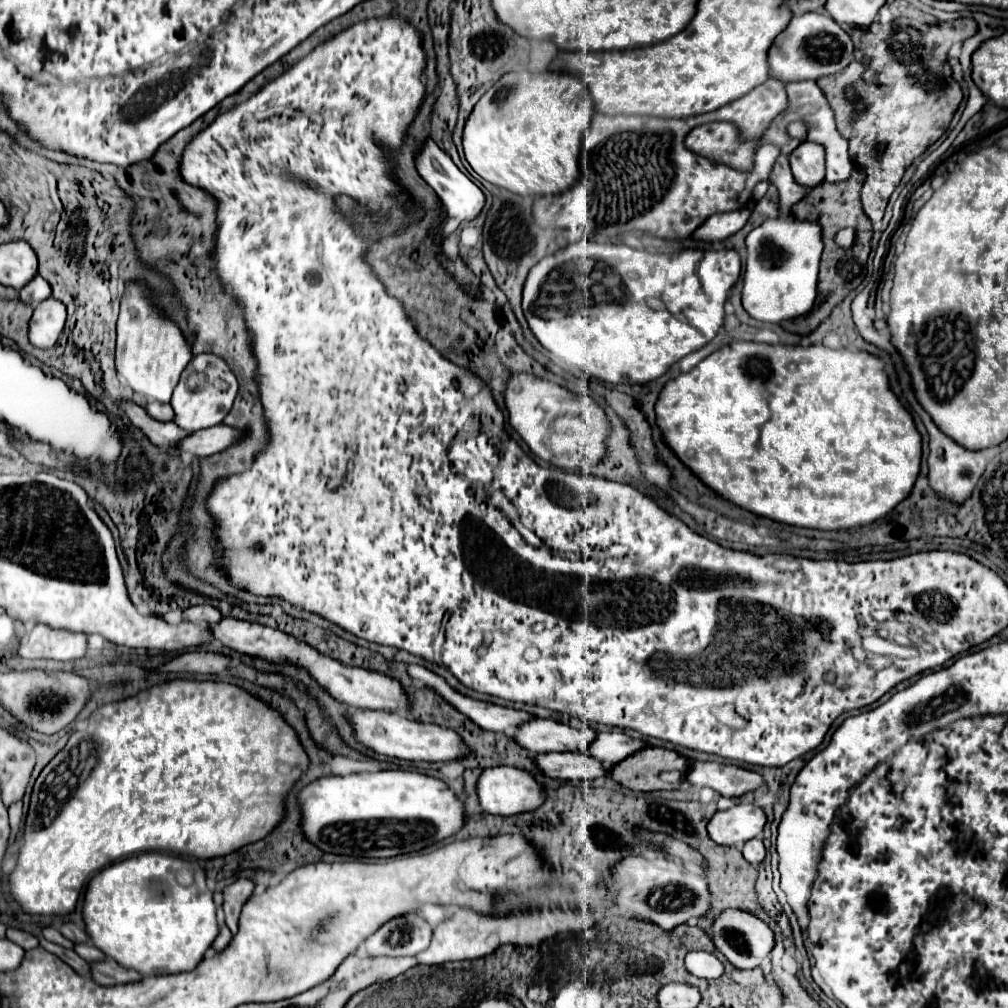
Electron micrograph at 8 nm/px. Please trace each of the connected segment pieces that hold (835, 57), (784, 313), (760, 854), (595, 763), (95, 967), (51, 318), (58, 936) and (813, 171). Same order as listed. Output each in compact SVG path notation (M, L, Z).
M822 13L798 15L792 17L788 27L778 35L780 43L770 47L770 77L780 79L782 83L800 81L800 79L820 79L824 75L832 75L842 71L850 61L852 55L852 39L850 35L830 17Z
M794 217L766 219L746 237L746 271L742 287L742 305L758 321L780 323L784 319L808 313L816 299L818 263L824 249L822 227L814 221Z
M750 839L746 845L744 845L744 857L748 863L754 863L758 865L760 861L764 861L766 857L766 849L764 849L764 843L760 839Z
M544 753L536 755L536 765L552 779L572 781L592 781L598 777L606 777L610 769L604 769L602 761L594 759L586 753Z
M102 959L90 963L90 977L98 985L118 985L118 983L130 983L142 979L140 973L120 967L114 959Z
M48 297L46 301L38 303L30 319L32 345L40 349L52 347L64 329L64 321L66 321L66 307L62 301Z
M46 925L46 927L42 927L42 935L48 939L48 941L54 941L56 945L62 945L62 947L74 947L60 931L56 931L52 925Z
M804 141L792 155L790 167L794 181L802 187L816 187L824 181L824 147Z

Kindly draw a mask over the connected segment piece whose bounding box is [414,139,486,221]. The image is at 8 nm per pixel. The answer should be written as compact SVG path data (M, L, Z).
M426 139L422 149L414 155L414 163L416 163L416 171L418 175L436 191L436 195L440 197L442 205L444 205L444 211L448 217L456 217L460 221L464 219L474 219L482 207L484 207L484 193L454 165L454 161L432 141L432 139Z

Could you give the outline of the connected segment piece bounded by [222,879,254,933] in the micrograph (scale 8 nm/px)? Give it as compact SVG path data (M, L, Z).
M238 879L232 885L224 889L224 915L226 915L226 925L232 929L232 933L238 929L238 915L246 899L254 891L254 881L252 879Z

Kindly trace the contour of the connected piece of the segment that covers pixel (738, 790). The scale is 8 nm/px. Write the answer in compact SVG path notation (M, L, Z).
M698 761L686 773L686 783L696 787L712 787L720 795L734 799L756 791L764 783L764 777L756 771L730 765L730 763Z

